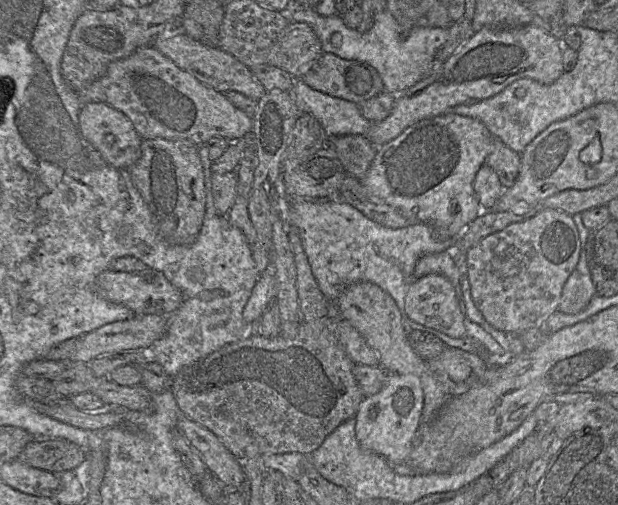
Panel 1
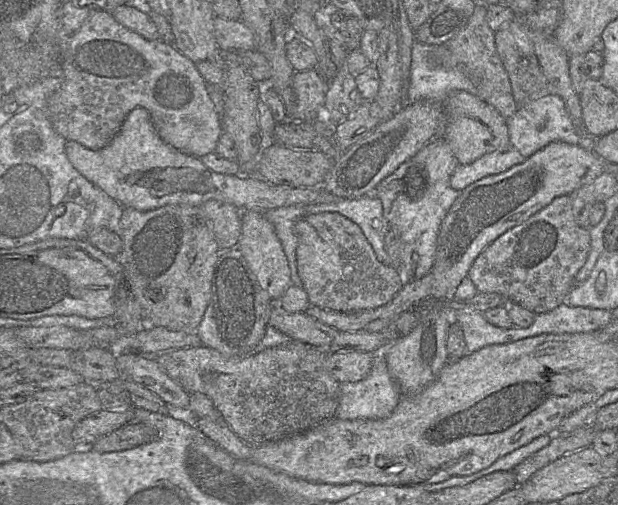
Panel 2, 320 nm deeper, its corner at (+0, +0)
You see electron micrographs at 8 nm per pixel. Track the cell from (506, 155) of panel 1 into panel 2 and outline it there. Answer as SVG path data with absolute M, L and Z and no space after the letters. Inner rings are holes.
M463 90L453 91L440 104L448 119L444 140L458 164L470 164L486 153L507 151L512 147L507 120L477 95Z

